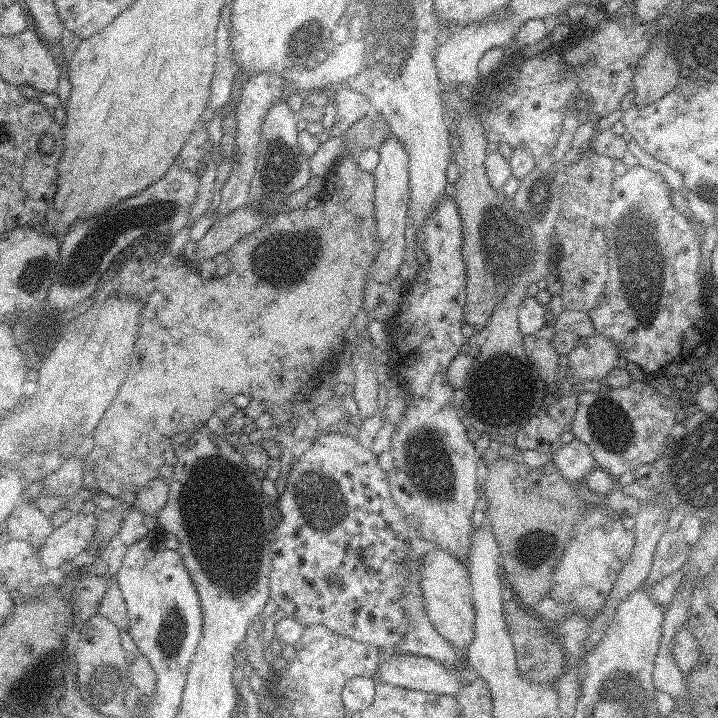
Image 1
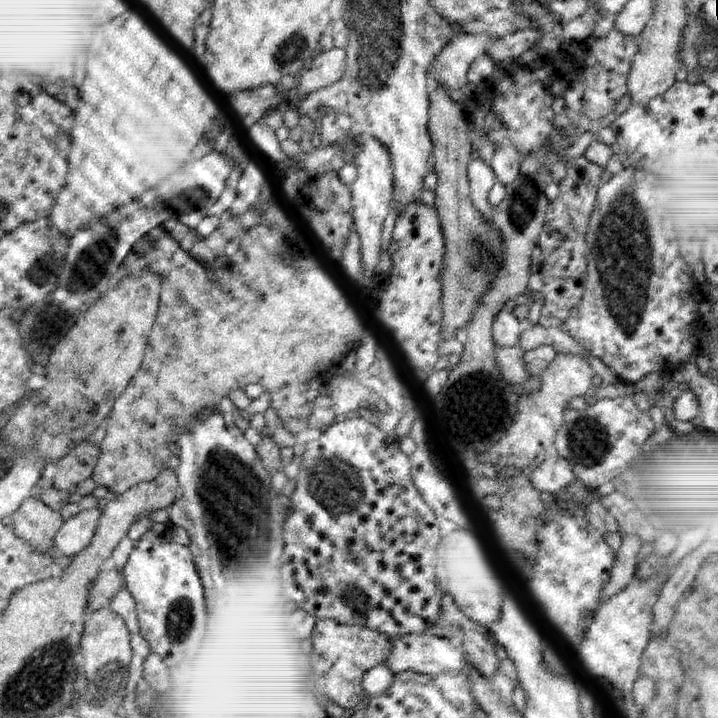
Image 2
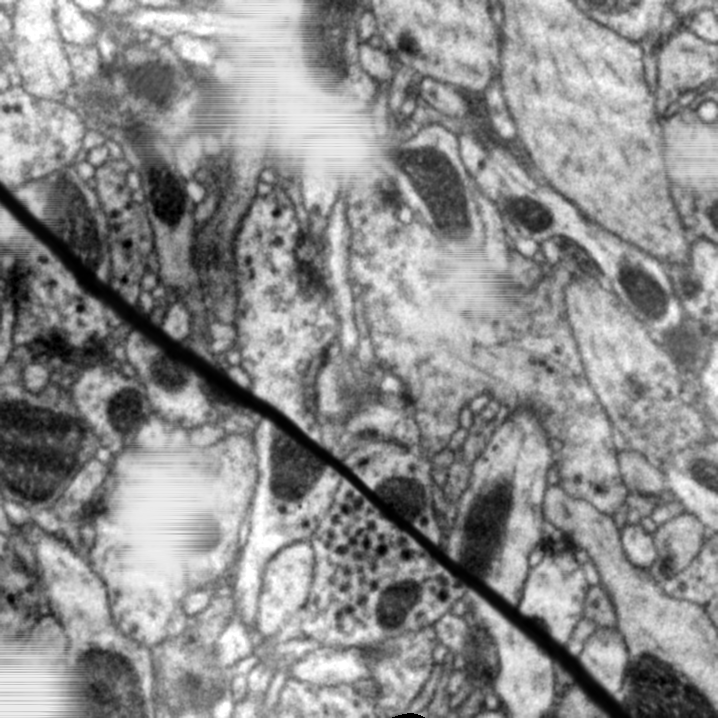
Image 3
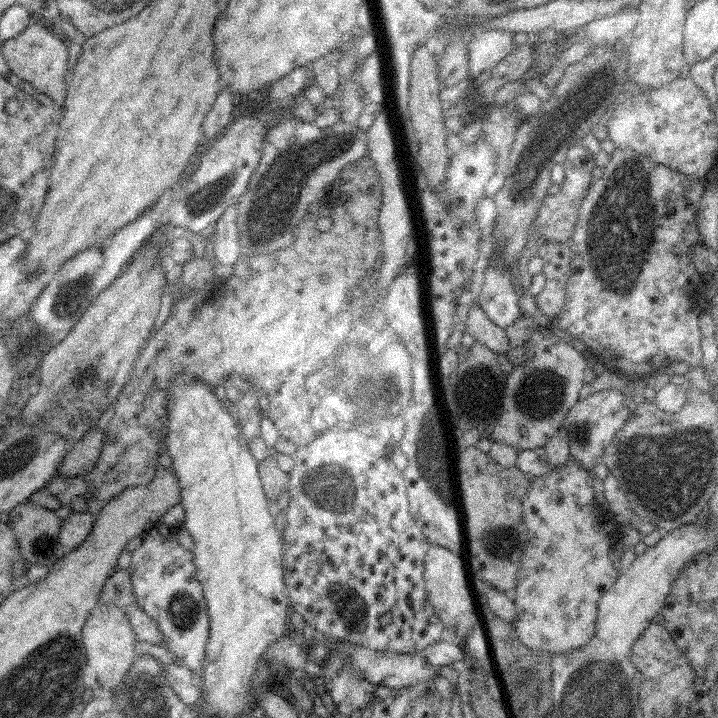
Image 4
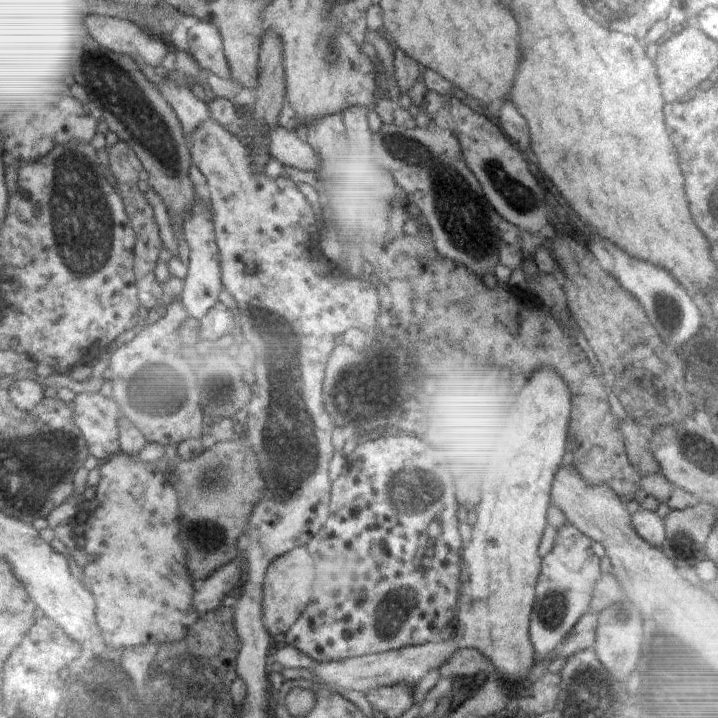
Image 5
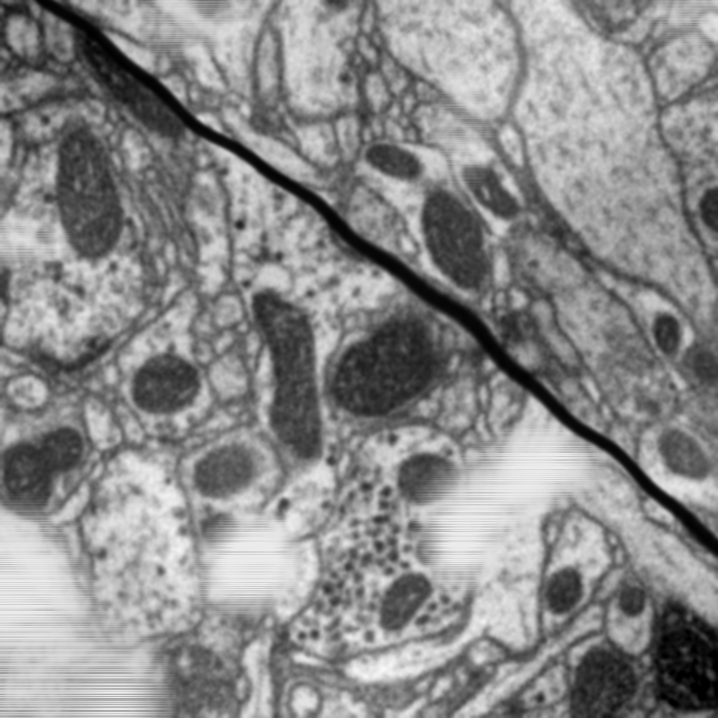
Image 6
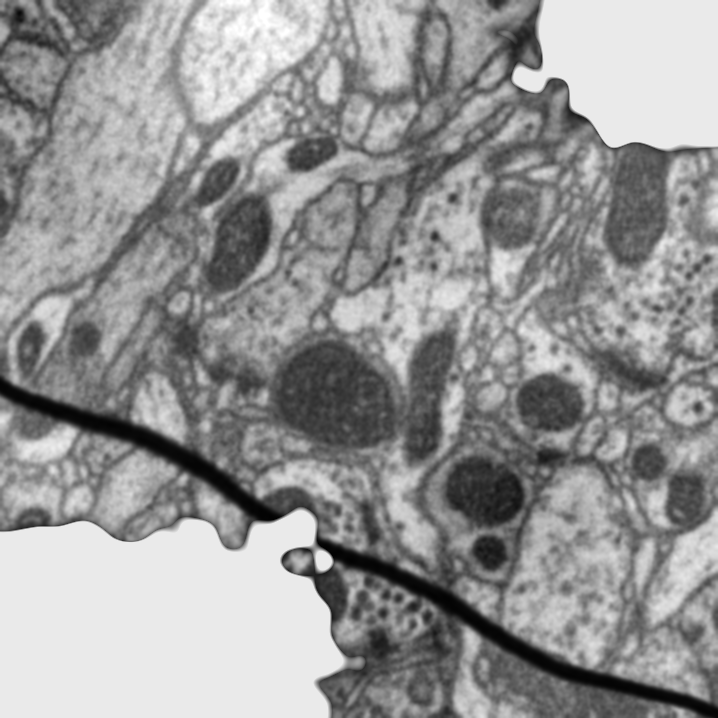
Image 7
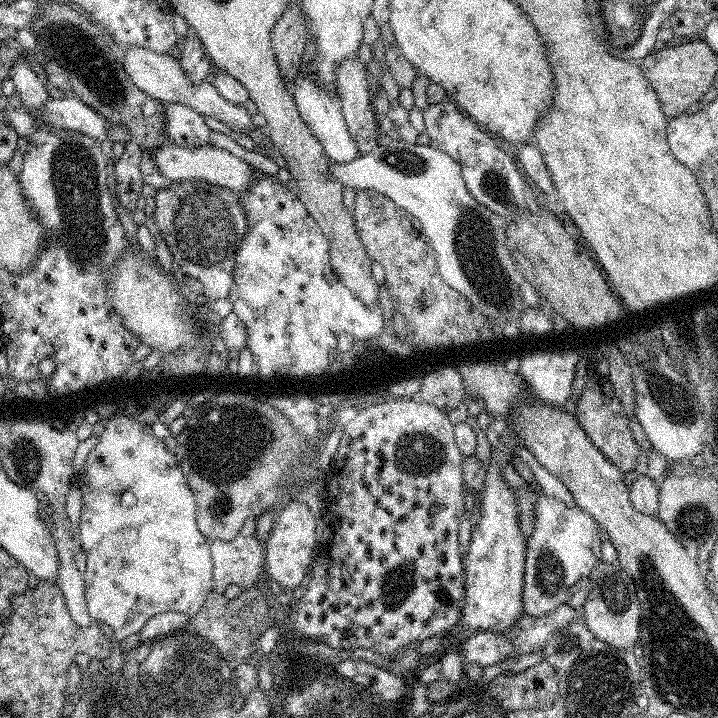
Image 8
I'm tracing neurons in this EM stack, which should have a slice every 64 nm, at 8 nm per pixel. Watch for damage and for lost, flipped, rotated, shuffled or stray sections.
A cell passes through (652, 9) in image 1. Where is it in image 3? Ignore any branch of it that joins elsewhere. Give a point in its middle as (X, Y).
(78, 29)

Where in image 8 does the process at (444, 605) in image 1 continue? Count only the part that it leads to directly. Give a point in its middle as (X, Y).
(293, 545)

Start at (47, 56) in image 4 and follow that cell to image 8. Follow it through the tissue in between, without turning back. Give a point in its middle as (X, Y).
(681, 75)

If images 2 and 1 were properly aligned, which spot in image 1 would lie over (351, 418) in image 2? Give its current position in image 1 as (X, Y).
(332, 431)

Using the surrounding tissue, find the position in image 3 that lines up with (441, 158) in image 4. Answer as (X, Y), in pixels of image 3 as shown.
(243, 161)

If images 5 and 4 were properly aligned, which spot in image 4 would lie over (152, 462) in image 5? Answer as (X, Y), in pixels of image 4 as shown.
(540, 467)

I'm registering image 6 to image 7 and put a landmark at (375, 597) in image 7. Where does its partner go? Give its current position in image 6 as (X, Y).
(355, 609)

